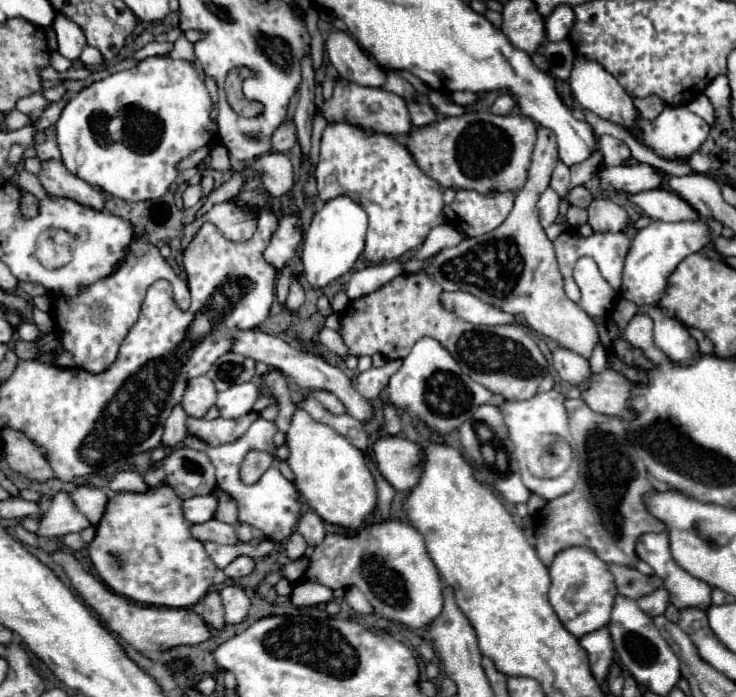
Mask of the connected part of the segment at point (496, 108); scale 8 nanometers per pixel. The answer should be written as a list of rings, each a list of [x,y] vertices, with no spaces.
[[[498,96],[494,100],[494,104],[490,106],[490,112],[494,112],[494,114],[508,114],[508,112],[512,112],[514,106],[516,106],[516,102],[510,96]]]

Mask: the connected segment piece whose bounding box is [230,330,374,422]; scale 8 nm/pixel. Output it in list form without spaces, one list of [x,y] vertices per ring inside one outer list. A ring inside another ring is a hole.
[[[240,330],[236,336],[234,336],[234,342],[230,346],[232,352],[236,354],[242,354],[242,356],[248,356],[248,358],[254,358],[256,362],[264,362],[268,364],[270,368],[278,368],[280,372],[292,376],[292,380],[304,388],[304,390],[328,390],[332,394],[336,394],[342,402],[344,402],[344,408],[350,416],[354,416],[356,420],[360,422],[368,422],[372,420],[374,416],[374,408],[370,404],[370,400],[366,400],[364,396],[358,394],[358,390],[352,386],[350,378],[336,366],[328,364],[326,360],[314,356],[312,352],[306,352],[306,350],[298,350],[298,348],[292,348],[290,344],[286,344],[282,338],[278,336],[272,336],[272,334],[266,334],[262,330]]]

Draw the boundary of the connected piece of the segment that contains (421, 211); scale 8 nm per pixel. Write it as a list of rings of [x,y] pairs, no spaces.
[[[330,122],[322,134],[316,182],[322,202],[336,196],[350,196],[366,210],[368,236],[364,256],[374,264],[402,258],[406,252],[422,246],[434,226],[446,224],[438,182],[422,174],[406,146],[388,134],[366,138],[366,132],[358,126]]]

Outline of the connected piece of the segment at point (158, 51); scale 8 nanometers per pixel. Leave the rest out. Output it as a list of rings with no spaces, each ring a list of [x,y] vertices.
[[[150,42],[150,44],[144,46],[142,50],[138,50],[138,52],[134,54],[134,58],[136,58],[136,60],[144,60],[144,58],[148,58],[148,56],[166,56],[172,48],[174,48],[172,42]]]

